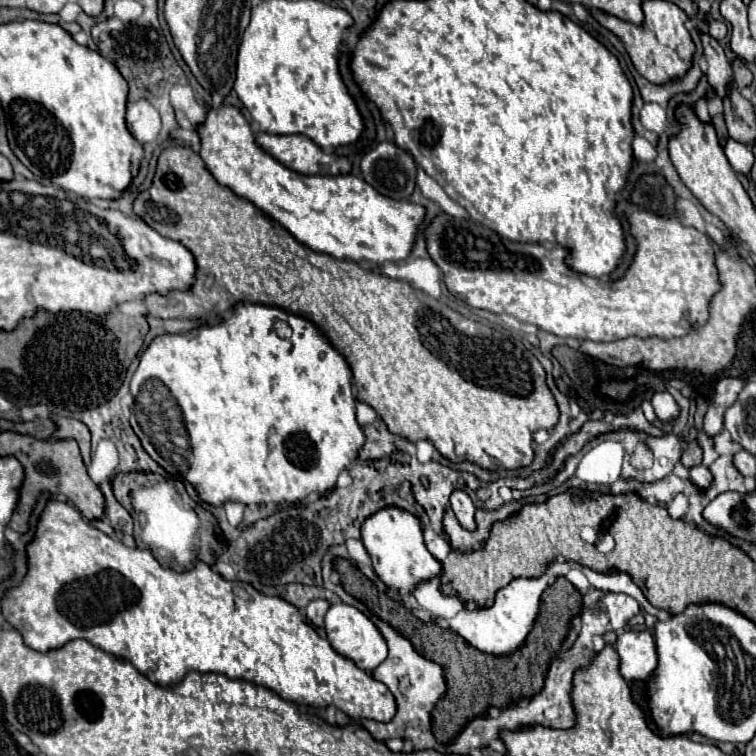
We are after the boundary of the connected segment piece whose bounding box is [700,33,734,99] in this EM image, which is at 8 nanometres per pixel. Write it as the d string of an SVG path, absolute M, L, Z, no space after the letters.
M700 33L700 41L704 47L704 57L708 61L708 71L706 71L708 83L716 89L718 97L724 99L728 97L728 87L734 81L732 65L728 63L720 43L714 37L710 37L710 33Z

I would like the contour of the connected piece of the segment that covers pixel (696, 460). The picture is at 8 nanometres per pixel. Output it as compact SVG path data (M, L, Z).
M688 443L686 451L682 453L682 463L684 467L694 467L694 465L700 465L702 463L702 449L698 447L698 443Z

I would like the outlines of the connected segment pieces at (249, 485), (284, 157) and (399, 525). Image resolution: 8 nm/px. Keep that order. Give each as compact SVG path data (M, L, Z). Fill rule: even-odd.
M238 303L230 319L214 327L198 327L186 335L160 335L152 345L142 353L140 365L132 377L130 391L134 395L132 415L134 415L134 433L138 435L144 451L174 479L188 481L200 499L212 507L220 507L226 501L236 501L242 505L268 505L268 503L300 503L310 493L324 495L336 487L338 475L358 457L358 451L364 445L364 431L356 423L356 399L352 395L352 373L346 365L346 359L326 341L324 333L310 325L304 317L286 313L278 307L264 307L252 303ZM276 321L284 321L292 327L290 339L280 339L276 333Z
M256 133L256 143L284 167L302 175L348 175L350 163L344 157L326 155L314 141L302 135Z
M380 509L374 517L368 517L362 525L362 543L372 559L376 575L394 589L414 591L416 585L430 581L442 573L442 565L426 549L422 527L418 517L412 513L402 513L402 509Z

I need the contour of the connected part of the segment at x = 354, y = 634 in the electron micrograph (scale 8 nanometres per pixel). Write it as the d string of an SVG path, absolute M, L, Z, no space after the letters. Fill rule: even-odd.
M334 603L334 605L330 605L330 609L328 609L326 617L324 617L324 623L326 623L326 635L328 635L330 645L342 657L354 661L360 669L374 671L386 659L388 649L386 649L384 637L378 633L374 623L366 615L362 615L356 607L346 605L346 603Z

